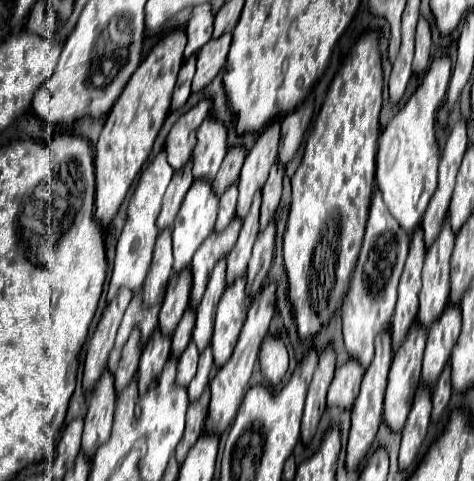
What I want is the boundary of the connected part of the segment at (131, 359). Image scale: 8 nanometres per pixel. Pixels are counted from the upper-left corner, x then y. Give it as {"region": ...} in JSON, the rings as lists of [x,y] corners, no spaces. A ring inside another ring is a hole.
{"region":[[[134,330],[122,350],[122,358],[120,358],[120,364],[118,364],[118,370],[114,374],[116,378],[116,392],[120,394],[128,384],[130,380],[134,378],[136,370],[138,370],[138,360],[140,360],[140,332]]]}

